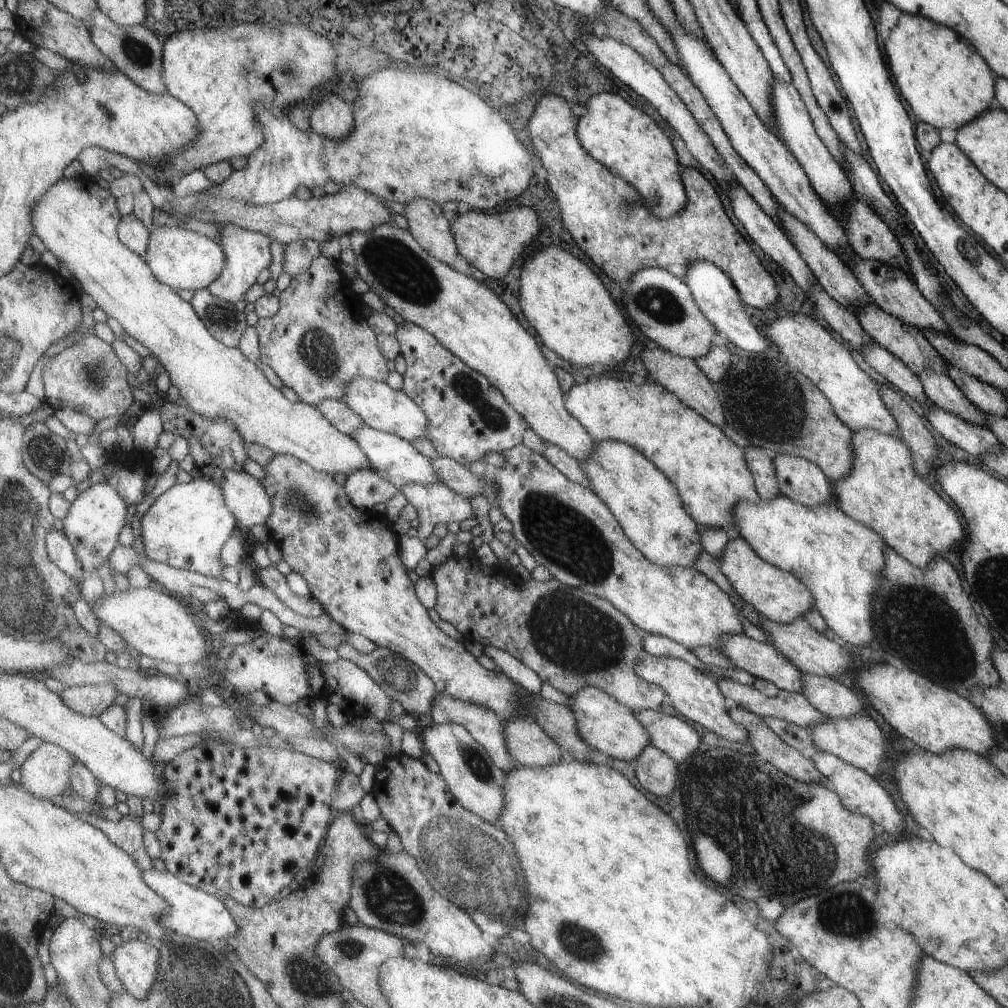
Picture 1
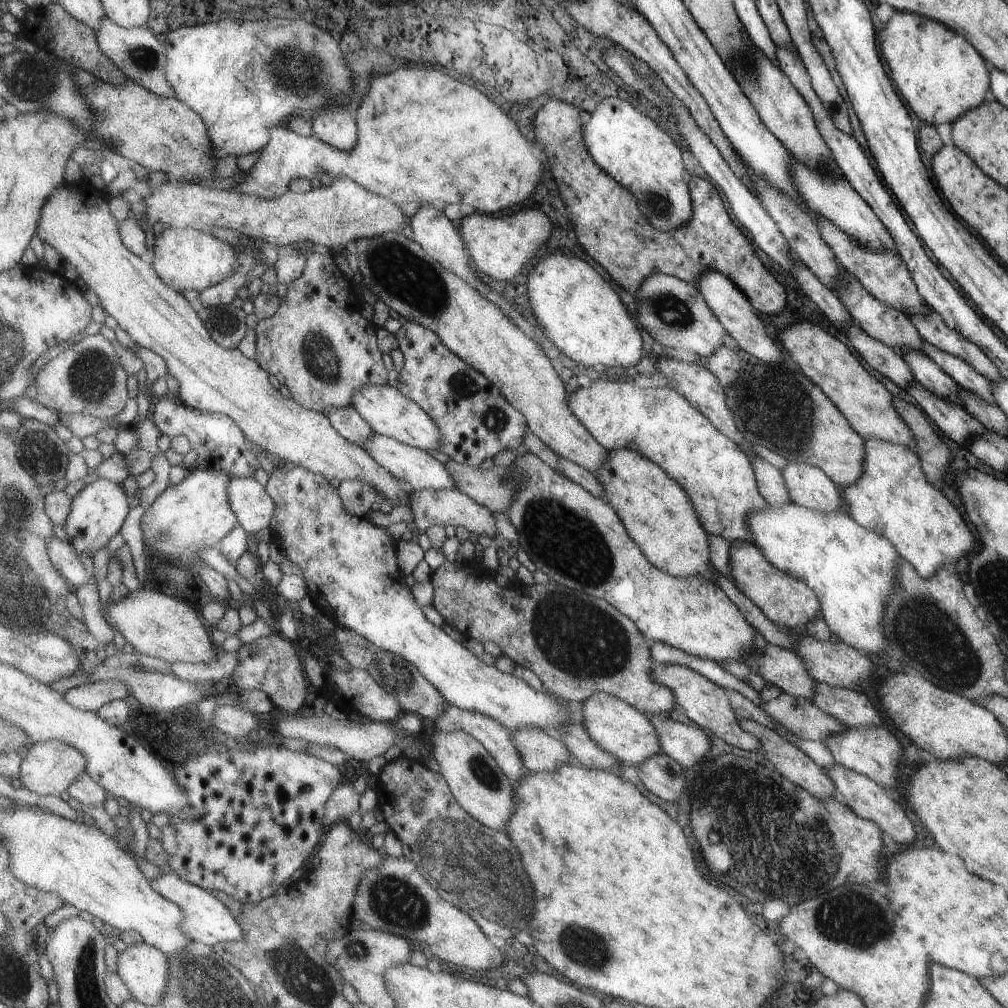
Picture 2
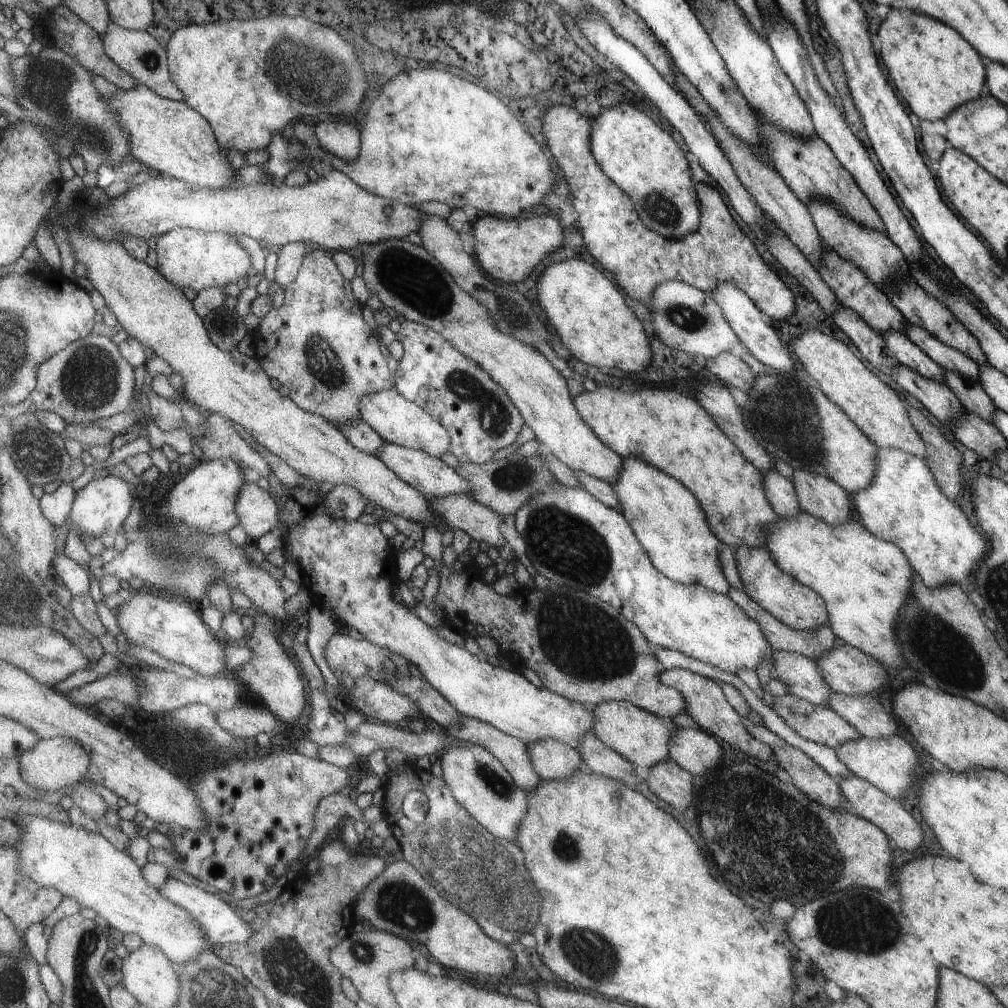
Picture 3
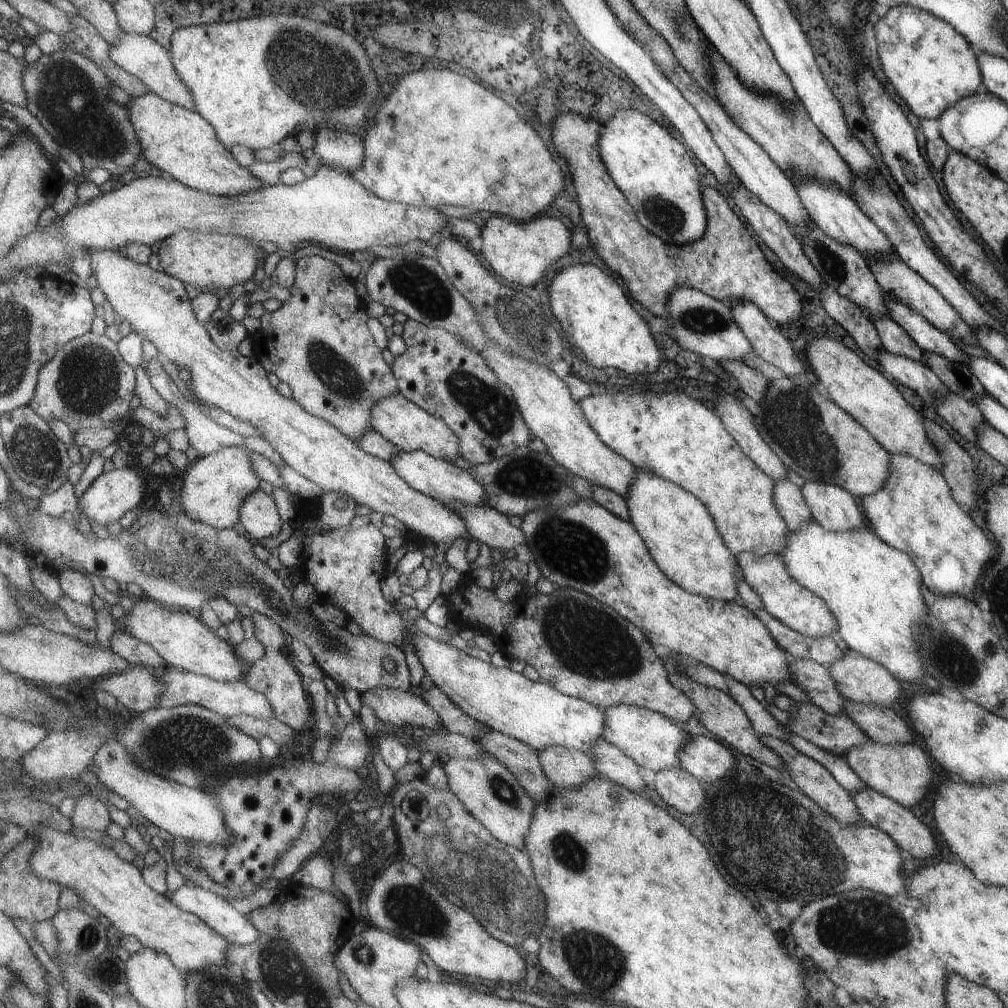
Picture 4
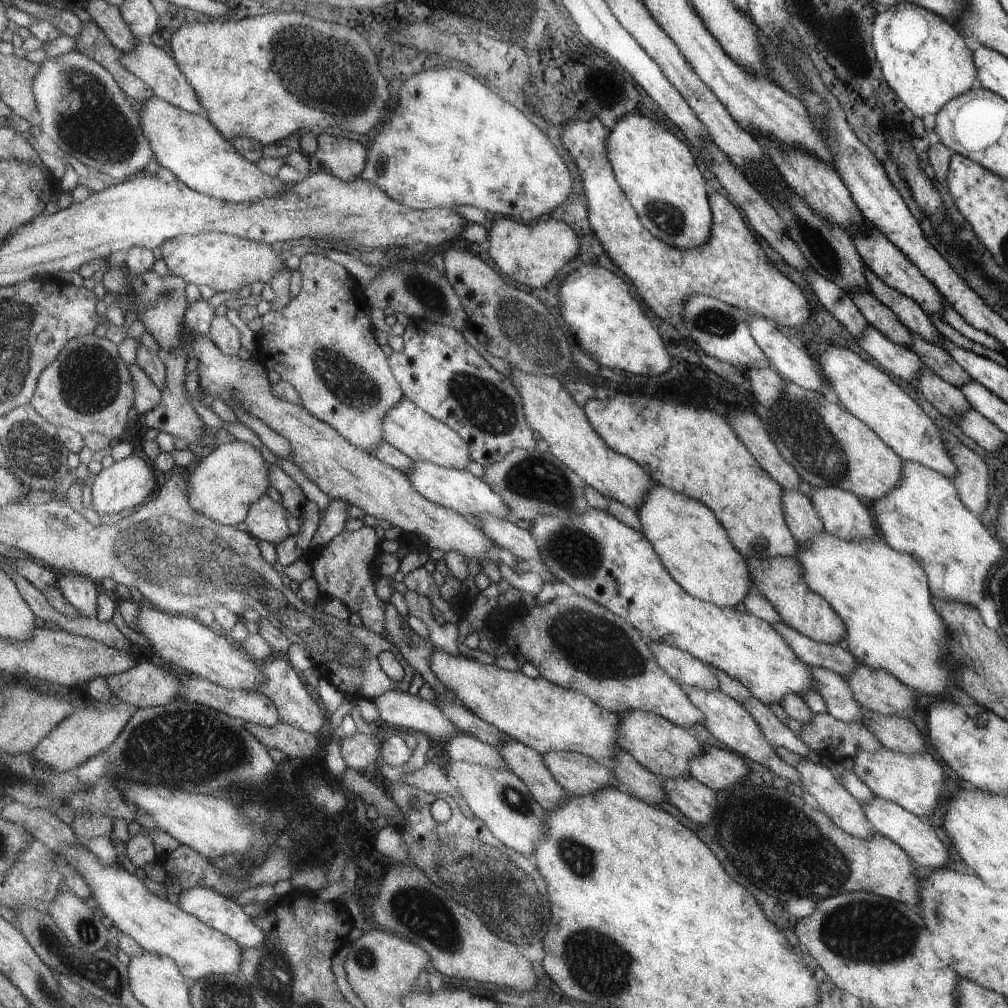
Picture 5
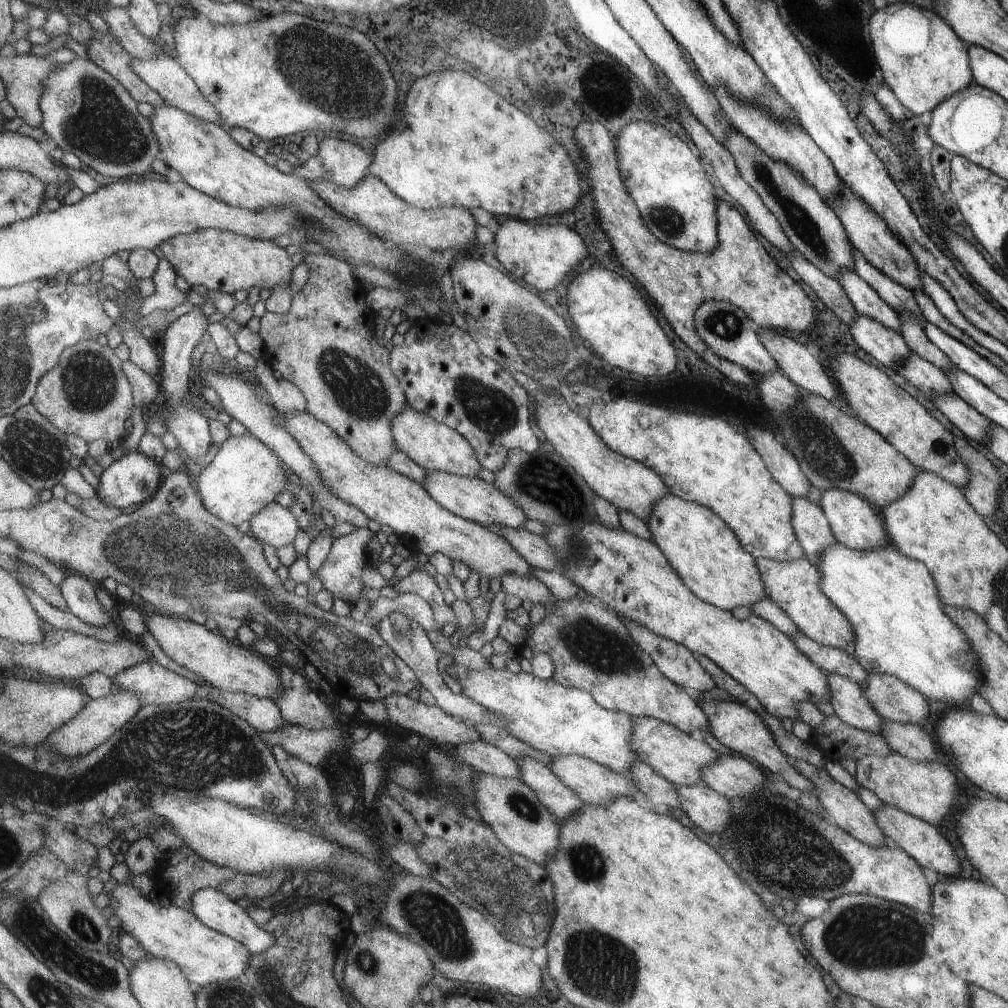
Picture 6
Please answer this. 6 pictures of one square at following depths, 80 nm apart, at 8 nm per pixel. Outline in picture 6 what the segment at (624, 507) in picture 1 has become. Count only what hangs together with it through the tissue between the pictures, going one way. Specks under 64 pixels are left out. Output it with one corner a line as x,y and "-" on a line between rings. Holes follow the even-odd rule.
669,494
654,504
645,524
649,529
650,538
666,556
670,567
699,600
724,611
730,611
736,606
750,608
758,600
767,598
765,584
755,564
755,558
742,547
735,532
726,525
726,522
710,508

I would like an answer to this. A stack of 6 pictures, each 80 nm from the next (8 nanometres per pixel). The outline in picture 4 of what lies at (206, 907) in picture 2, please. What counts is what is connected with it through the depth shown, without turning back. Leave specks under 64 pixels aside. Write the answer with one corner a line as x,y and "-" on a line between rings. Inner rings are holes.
187,882
175,892
169,891
166,895
179,908
202,918
233,944
250,945
259,938
259,929
248,916
241,914
217,893

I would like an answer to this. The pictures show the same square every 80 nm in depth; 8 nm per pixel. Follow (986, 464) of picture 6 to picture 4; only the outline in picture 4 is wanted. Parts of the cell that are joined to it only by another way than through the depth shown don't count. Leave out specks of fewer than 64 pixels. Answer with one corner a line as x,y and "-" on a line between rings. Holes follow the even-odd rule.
923,419
923,426
925,426
926,435
941,456
942,466
938,470
945,478
954,500
968,511
974,507
977,508
977,494
973,483
977,473
975,461
959,444
960,442
955,442
939,424

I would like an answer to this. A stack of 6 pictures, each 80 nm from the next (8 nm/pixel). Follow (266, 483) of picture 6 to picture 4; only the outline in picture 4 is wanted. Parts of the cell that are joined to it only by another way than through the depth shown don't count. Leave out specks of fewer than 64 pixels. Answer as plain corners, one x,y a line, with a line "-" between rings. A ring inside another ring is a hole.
231,445
217,452
198,457
185,471
180,489
180,506
192,519
218,529
232,528
241,523
242,506
261,486
261,477
254,469
248,448

